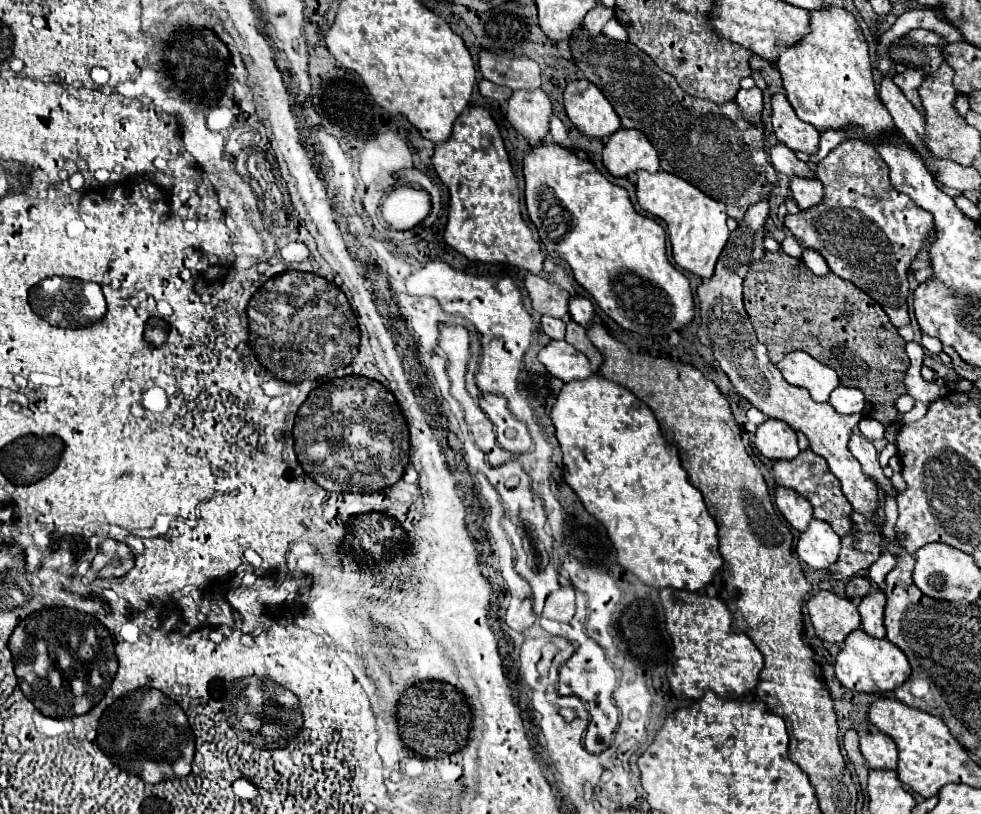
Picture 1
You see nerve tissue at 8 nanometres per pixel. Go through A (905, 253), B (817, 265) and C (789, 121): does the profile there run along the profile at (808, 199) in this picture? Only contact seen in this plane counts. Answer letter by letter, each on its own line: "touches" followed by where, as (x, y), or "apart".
A: touches (820, 197)
B: apart
C: apart

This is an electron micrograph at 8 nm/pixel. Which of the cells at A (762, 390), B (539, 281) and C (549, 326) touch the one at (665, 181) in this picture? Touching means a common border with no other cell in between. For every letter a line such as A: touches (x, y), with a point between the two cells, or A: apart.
A: touches (717, 258)
B: apart
C: apart

